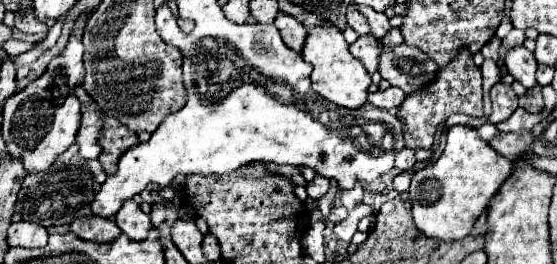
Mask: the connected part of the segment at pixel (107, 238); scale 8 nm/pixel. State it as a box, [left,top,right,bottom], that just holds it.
[70,216,122,242]

